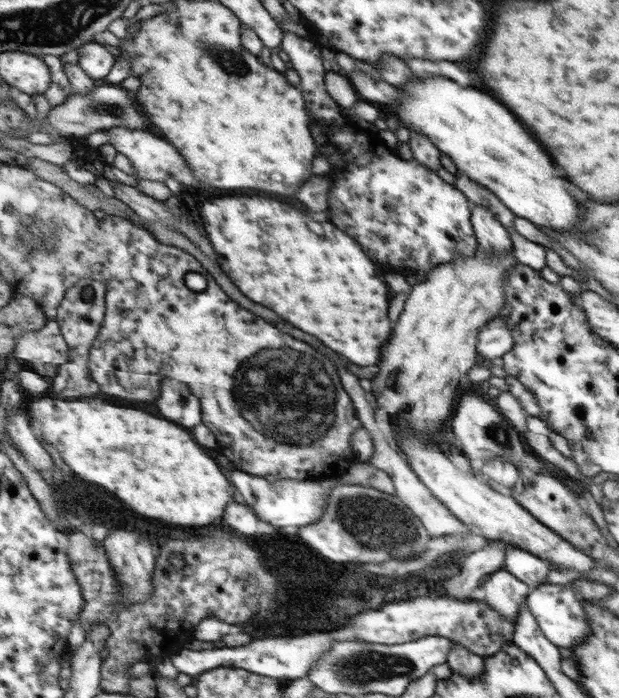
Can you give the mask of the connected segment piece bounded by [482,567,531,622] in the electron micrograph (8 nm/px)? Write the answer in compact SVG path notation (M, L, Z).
M504 567L491 573L482 588L484 588L484 600L512 622L518 619L520 605L531 591L525 582L510 574Z

